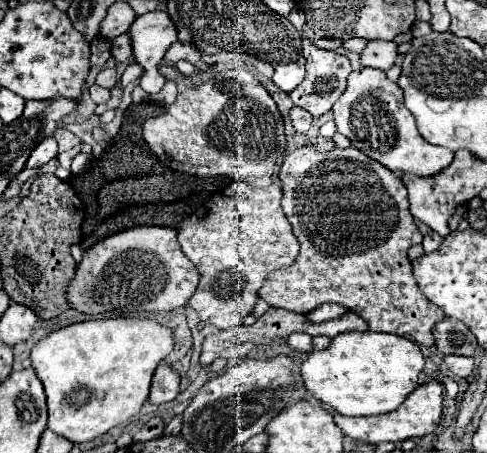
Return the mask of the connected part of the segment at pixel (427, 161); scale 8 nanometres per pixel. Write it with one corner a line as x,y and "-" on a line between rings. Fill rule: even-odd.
368,67
352,71
346,91
334,103
332,113
336,131
346,135
356,149
360,149
390,171
432,177
434,173
446,169
446,165
450,165
450,161
454,159
454,151
430,145
422,139
422,135
418,135
414,115
404,105
402,89
398,89
396,83
390,83
384,71

